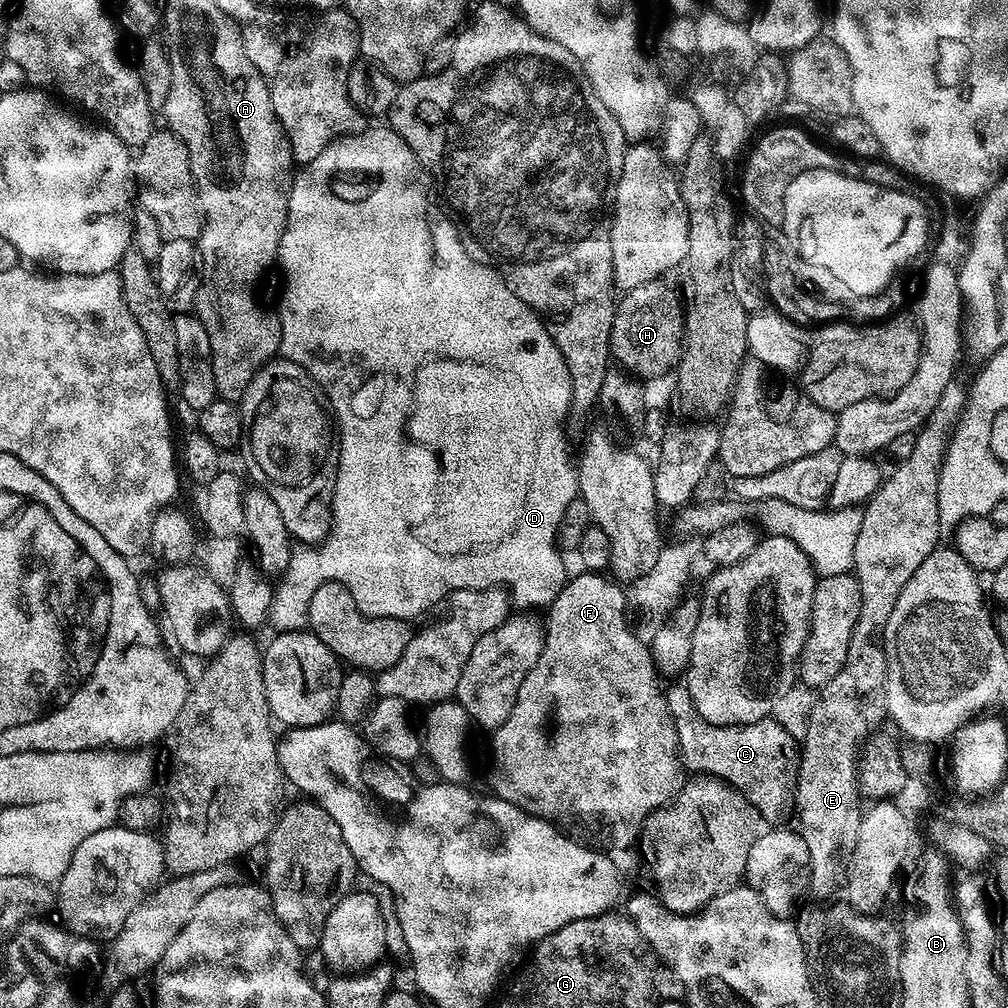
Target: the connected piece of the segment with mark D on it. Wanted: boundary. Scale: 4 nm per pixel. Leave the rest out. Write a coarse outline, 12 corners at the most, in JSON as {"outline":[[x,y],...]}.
{"outline":[[390,126],[295,173],[279,355],[342,582],[547,609],[578,472],[540,313]]}

